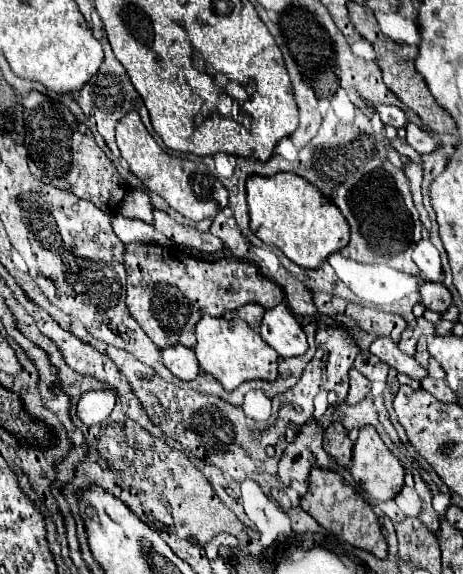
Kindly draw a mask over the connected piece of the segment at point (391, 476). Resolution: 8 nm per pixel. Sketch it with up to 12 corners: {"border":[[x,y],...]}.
{"border":[[373,426],[359,430],[353,480],[377,502],[397,496],[405,470]]}

